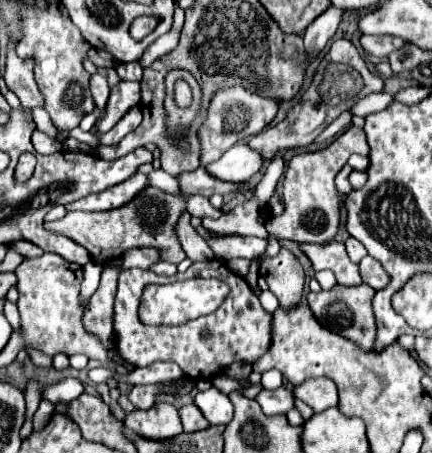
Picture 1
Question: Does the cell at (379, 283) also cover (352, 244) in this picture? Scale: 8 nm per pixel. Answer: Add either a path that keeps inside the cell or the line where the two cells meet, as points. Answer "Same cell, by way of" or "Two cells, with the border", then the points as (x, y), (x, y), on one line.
Two cells, with the border (358, 264), (361, 262), (361, 259), (363, 259), (363, 257), (366, 257), (368, 254)

